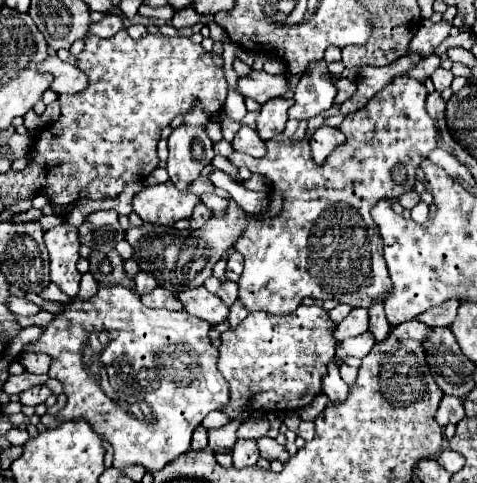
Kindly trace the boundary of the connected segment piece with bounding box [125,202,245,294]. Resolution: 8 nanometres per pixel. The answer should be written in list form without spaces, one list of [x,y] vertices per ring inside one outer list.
[[[229,202],[229,210],[215,218],[211,216],[199,230],[177,230],[173,226],[157,226],[145,222],[125,232],[125,240],[133,248],[133,260],[139,268],[151,274],[161,288],[169,288],[173,294],[189,288],[197,288],[211,276],[213,264],[233,246],[233,242],[245,230],[245,214],[239,212],[235,202]]]

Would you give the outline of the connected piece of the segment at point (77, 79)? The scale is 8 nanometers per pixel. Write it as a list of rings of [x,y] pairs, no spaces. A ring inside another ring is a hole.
[[[49,56],[45,62],[41,62],[39,66],[41,72],[51,72],[55,76],[51,88],[57,94],[77,94],[87,86],[87,78],[85,72],[81,72],[81,68],[67,64],[63,60],[59,60],[57,56]]]

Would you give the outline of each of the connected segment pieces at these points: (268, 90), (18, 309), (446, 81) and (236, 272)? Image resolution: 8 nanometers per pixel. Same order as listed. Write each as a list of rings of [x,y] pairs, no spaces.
[[[251,70],[247,76],[241,76],[237,80],[237,92],[243,94],[245,98],[257,100],[259,104],[265,104],[267,100],[277,96],[283,96],[285,90],[287,90],[287,82],[283,74],[271,76],[263,70],[261,72]]]
[[[11,296],[11,300],[9,300],[9,308],[13,308],[13,314],[17,314],[17,316],[35,316],[37,312],[41,312],[41,308],[37,304],[33,304],[25,298],[15,298],[15,296]]]
[[[437,68],[437,70],[433,72],[431,80],[433,80],[435,90],[437,90],[437,92],[441,92],[441,90],[445,90],[445,88],[449,88],[449,86],[451,86],[451,82],[453,82],[453,74],[451,74],[451,70]]]
[[[233,252],[233,254],[229,256],[229,260],[227,260],[225,276],[227,276],[227,280],[237,282],[239,276],[241,276],[241,272],[243,272],[243,256],[241,256],[239,252]]]

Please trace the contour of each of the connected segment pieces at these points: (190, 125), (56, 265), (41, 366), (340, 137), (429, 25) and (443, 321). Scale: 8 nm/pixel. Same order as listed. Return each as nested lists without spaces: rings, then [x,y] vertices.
[[[195,100],[193,108],[183,116],[185,124],[173,128],[171,136],[169,136],[169,158],[167,158],[167,172],[171,182],[179,188],[179,190],[187,190],[187,186],[201,174],[201,170],[211,162],[213,154],[213,142],[209,140],[205,126],[209,122],[207,112],[201,108],[201,102]]]
[[[63,222],[45,232],[45,246],[51,260],[51,282],[55,282],[67,296],[75,298],[79,292],[81,272],[77,270],[79,260],[79,232],[69,222]]]
[[[23,352],[19,356],[19,362],[31,374],[45,374],[49,370],[51,356],[49,354],[41,354],[41,352]]]
[[[319,126],[311,138],[311,152],[313,152],[313,160],[317,164],[323,164],[323,160],[331,154],[331,150],[337,144],[345,142],[345,134],[339,128],[331,128],[331,126]]]
[[[423,20],[419,32],[415,34],[415,38],[409,44],[409,52],[419,52],[421,56],[429,56],[435,52],[435,48],[449,36],[451,30],[451,22],[431,22],[431,20]]]
[[[449,300],[445,302],[443,306],[437,306],[437,308],[431,308],[427,312],[421,314],[421,322],[435,328],[435,326],[451,326],[455,316],[457,316],[457,308],[459,308],[459,300]]]

